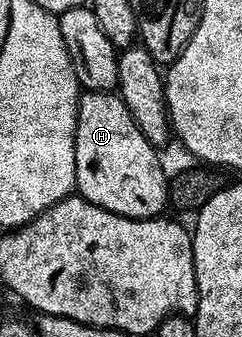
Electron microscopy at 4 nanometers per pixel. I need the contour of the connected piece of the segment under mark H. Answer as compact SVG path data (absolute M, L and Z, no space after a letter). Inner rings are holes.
M89 90L81 93L76 113L74 164L79 197L127 218L159 218L169 205L169 175L164 175L157 147L142 136L130 108L119 93Z

